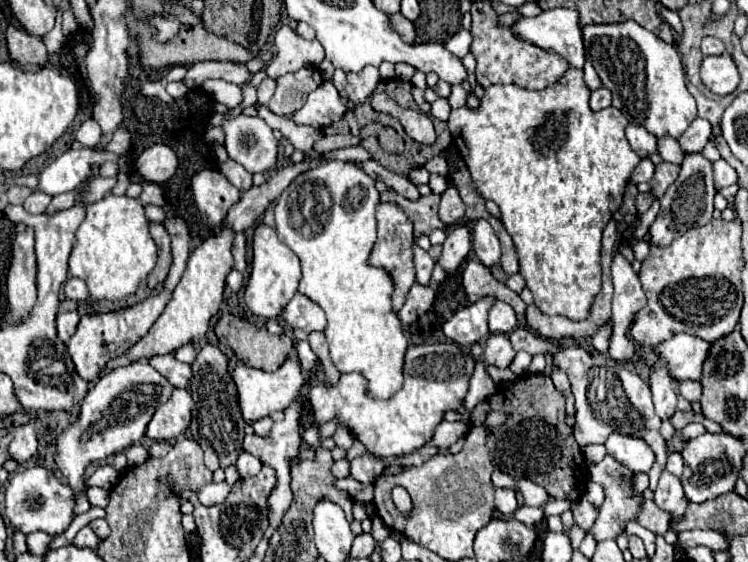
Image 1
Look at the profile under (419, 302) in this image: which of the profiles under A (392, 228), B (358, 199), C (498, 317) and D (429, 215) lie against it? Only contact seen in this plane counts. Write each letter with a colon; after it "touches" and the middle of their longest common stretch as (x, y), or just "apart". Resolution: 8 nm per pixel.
A: touches (406, 297)
B: touches (400, 320)
C: apart
D: apart

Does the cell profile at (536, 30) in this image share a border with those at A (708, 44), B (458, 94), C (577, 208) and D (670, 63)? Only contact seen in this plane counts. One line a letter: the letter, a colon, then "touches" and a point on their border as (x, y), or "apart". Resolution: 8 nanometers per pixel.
A: apart
B: apart
C: touches (576, 67)
D: touches (583, 43)

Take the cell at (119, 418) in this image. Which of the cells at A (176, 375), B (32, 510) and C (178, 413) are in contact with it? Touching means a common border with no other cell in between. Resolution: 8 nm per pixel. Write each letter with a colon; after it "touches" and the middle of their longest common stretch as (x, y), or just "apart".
A: touches (160, 374)
B: touches (70, 488)
C: touches (155, 410)

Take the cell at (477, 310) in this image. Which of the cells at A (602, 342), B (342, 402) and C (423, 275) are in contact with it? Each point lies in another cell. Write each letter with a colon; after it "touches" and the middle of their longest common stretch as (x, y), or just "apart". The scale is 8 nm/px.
A: apart
B: touches (458, 344)
C: apart

